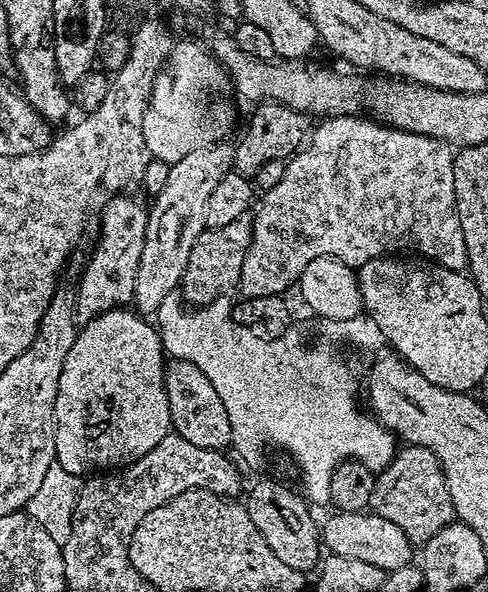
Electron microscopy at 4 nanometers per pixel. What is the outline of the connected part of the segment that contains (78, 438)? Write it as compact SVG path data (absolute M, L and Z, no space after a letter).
M128 307L114 308L106 310L85 324L76 334L74 347L70 347L70 355L66 355L66 363L62 363L62 375L58 379L58 395L56 396L56 412L54 414L56 423L55 464L66 467L66 471L70 471L75 477L83 478L85 475L92 475L97 471L119 470L123 466L132 464L133 461L142 459L142 455L146 455L146 451L154 451L154 447L158 447L158 443L162 443L162 439L168 436L172 429L170 403L166 399L166 387L164 386L165 364L164 344L160 342L158 330L151 320L145 319L139 312Z

